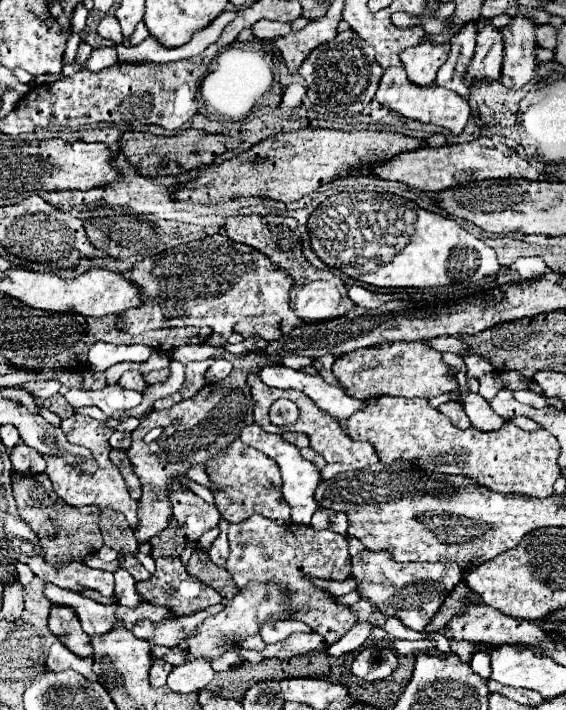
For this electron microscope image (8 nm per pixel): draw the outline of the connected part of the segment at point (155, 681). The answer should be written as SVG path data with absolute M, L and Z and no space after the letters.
M157 660L157 664L151 666L151 672L149 672L149 682L153 688L161 688L167 684L167 676L169 672L173 670L171 664L167 664L165 660Z

